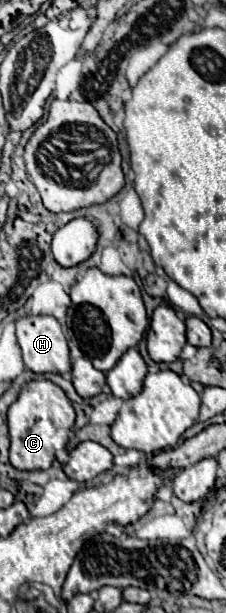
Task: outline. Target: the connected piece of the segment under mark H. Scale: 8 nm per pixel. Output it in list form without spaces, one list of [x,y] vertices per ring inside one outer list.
[[[24,316],[16,320],[16,336],[28,370],[36,374],[66,374],[72,370],[66,335],[56,318]]]

